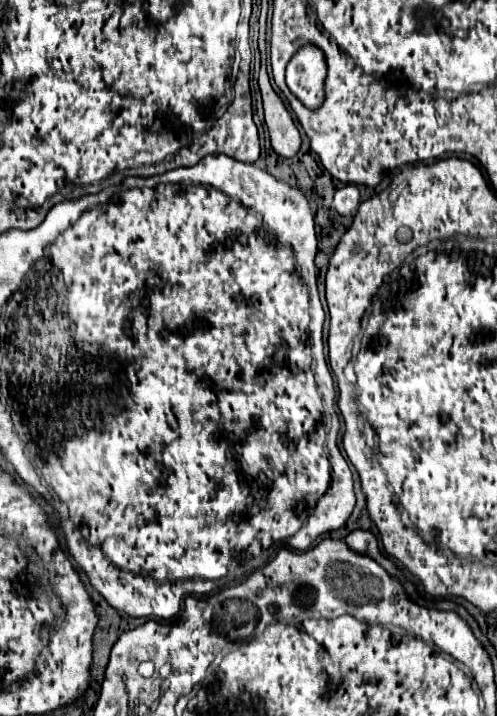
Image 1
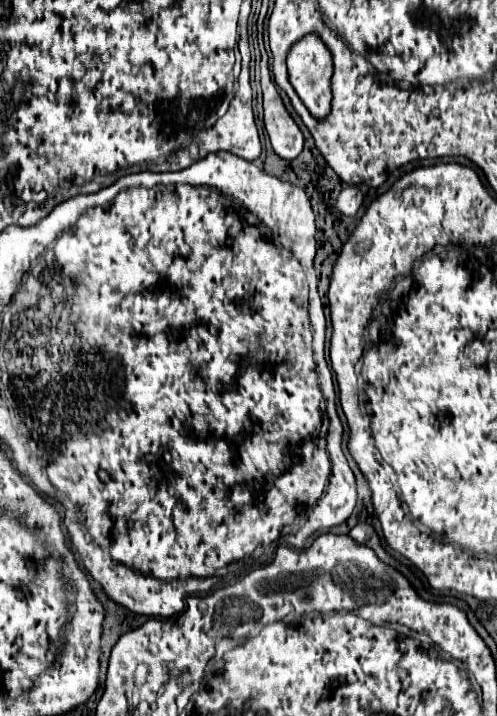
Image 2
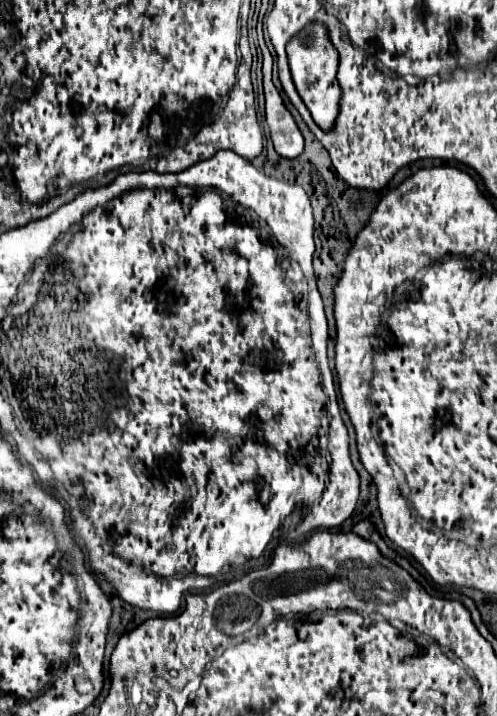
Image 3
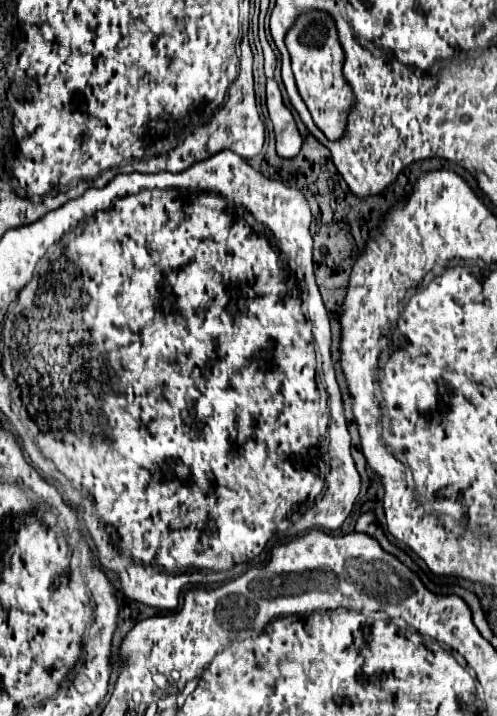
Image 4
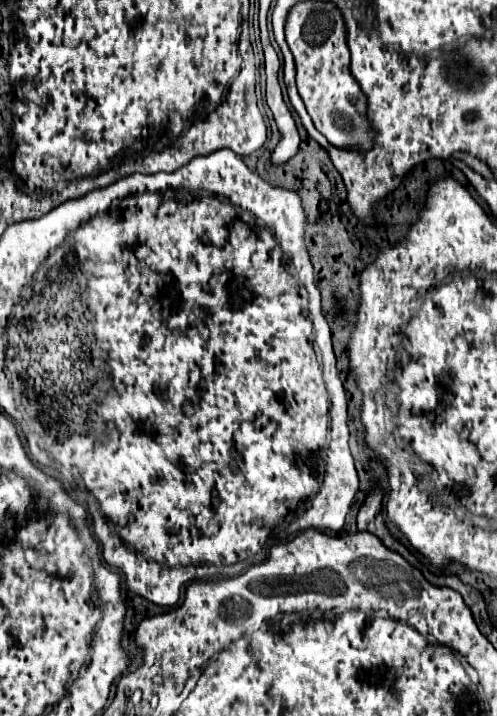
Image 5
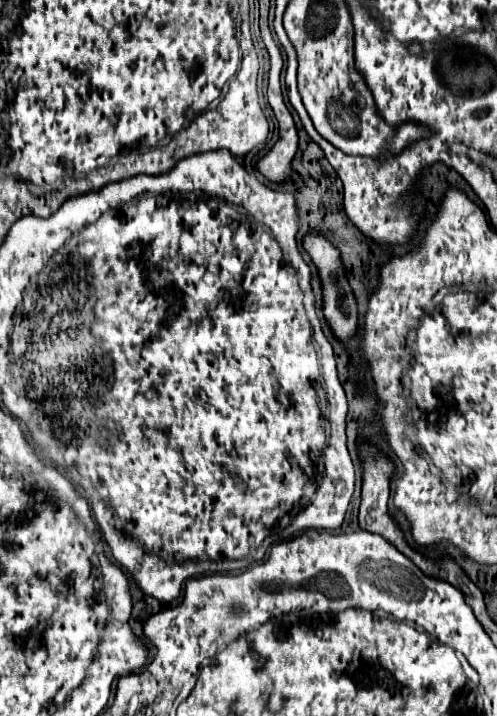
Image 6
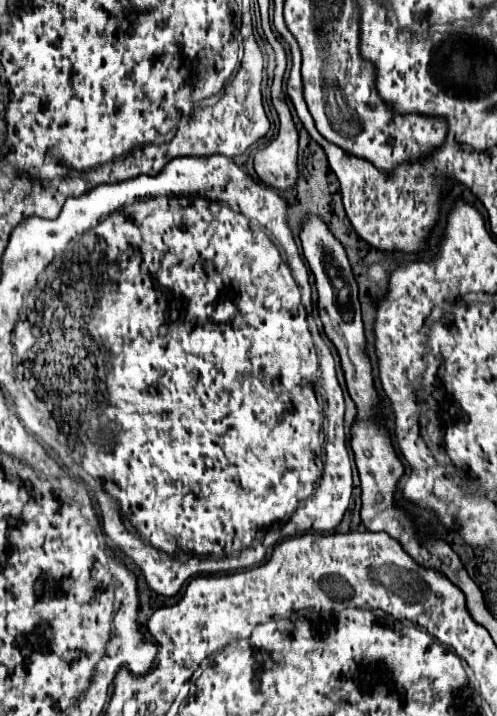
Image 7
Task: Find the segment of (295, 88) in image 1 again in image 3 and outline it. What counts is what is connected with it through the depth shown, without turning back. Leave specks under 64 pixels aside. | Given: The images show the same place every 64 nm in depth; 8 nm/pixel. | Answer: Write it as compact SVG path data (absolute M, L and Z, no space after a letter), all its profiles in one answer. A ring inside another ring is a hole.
M308 24L292 40L286 44L288 60L290 60L290 70L292 78L296 84L296 90L304 104L308 106L314 122L320 128L326 128L324 132L332 130L332 124L336 124L336 116L340 110L340 84L336 84L336 68L338 68L338 50L334 48L328 28L324 24Z

